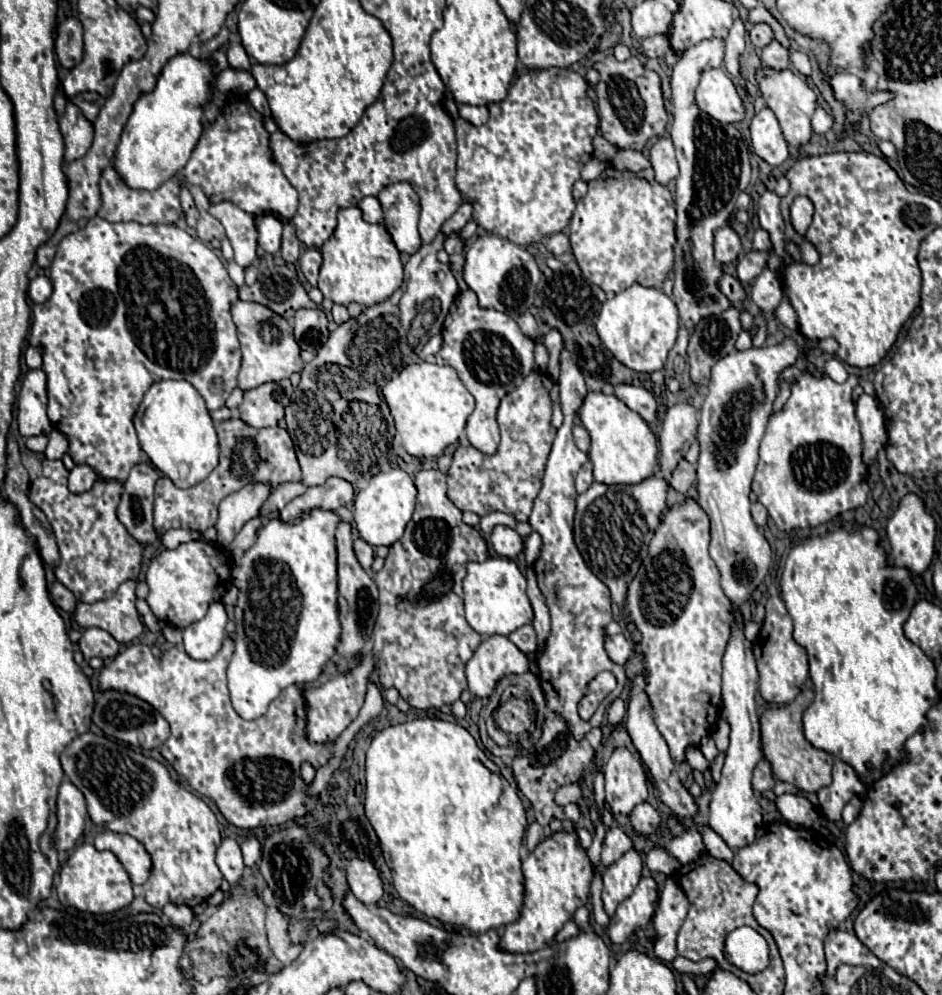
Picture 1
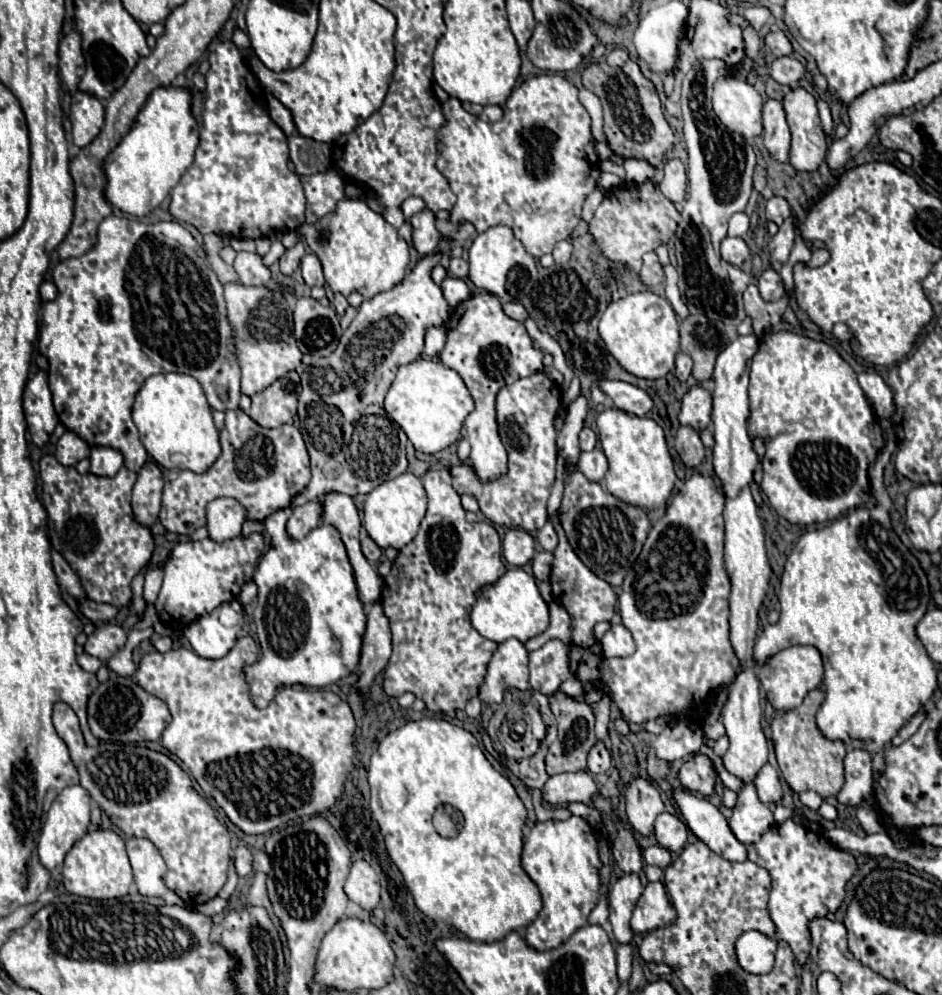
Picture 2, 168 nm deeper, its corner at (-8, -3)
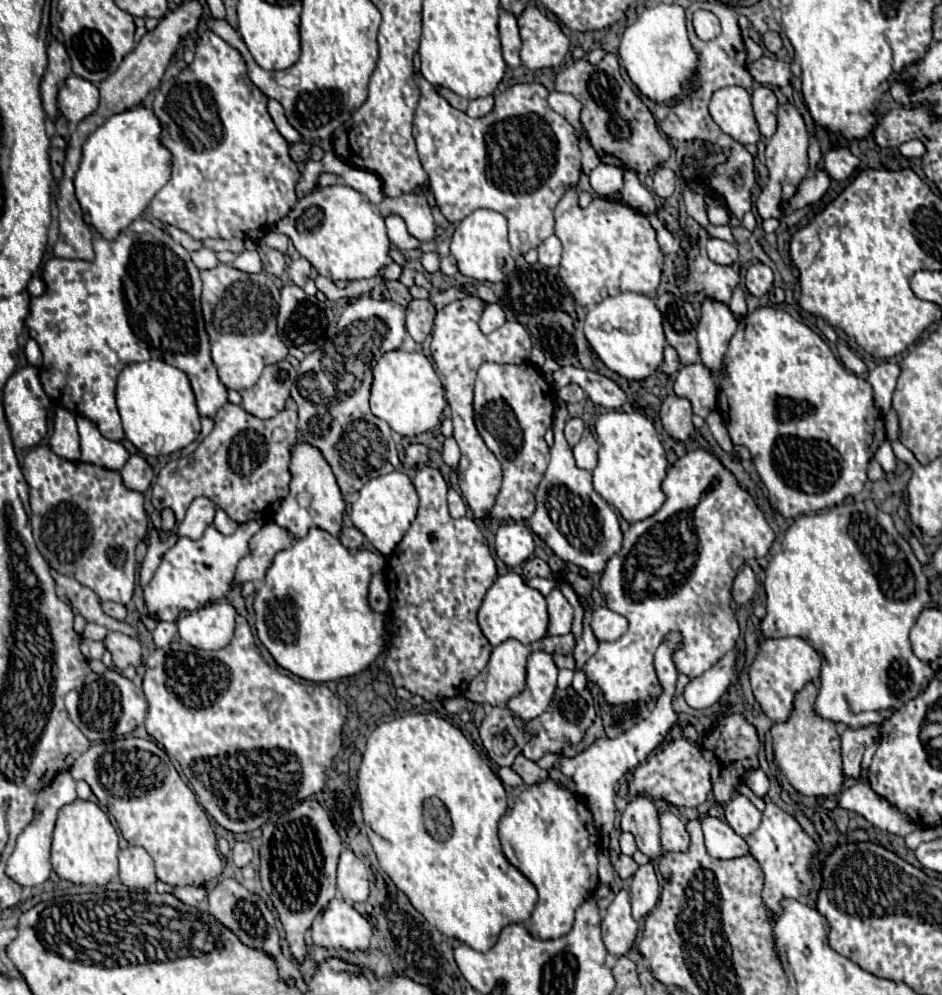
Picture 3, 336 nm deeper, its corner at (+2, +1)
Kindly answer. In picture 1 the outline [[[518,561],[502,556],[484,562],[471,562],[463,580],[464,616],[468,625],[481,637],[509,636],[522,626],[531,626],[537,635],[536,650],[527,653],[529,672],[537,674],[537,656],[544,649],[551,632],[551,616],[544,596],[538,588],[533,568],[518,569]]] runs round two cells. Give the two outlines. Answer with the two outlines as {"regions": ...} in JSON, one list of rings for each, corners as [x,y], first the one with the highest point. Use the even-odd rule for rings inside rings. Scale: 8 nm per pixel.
{"regions":[[[[498,556],[467,565],[467,574],[463,580],[464,616],[468,625],[483,638],[491,637],[491,635],[509,636],[522,626],[531,626],[533,622],[534,613],[527,594],[527,580],[523,569],[521,568],[521,571],[518,569],[517,563],[516,560]]],[[[533,568],[524,569],[525,579],[527,580],[527,594],[534,613],[531,628],[537,635],[536,650],[527,653],[529,672],[537,674],[537,656],[544,649],[546,640],[551,632],[551,616],[546,605],[544,596],[538,588],[537,577]]]]}

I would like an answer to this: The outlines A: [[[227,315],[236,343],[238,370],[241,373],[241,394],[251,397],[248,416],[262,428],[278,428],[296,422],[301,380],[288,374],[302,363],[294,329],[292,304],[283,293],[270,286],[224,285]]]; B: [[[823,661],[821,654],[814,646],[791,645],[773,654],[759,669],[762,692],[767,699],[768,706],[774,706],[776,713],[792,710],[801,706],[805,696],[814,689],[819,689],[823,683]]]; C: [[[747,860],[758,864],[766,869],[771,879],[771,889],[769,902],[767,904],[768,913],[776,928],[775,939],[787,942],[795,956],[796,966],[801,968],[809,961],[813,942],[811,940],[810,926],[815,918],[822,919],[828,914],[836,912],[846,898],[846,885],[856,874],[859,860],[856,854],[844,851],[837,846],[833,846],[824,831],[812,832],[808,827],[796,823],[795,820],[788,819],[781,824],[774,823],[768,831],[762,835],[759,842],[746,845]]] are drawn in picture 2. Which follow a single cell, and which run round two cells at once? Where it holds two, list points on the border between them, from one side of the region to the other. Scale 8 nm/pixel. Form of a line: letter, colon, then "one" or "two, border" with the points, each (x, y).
A: two, border (288, 374), (276, 379), (264, 389), (250, 396)
B: one
C: one

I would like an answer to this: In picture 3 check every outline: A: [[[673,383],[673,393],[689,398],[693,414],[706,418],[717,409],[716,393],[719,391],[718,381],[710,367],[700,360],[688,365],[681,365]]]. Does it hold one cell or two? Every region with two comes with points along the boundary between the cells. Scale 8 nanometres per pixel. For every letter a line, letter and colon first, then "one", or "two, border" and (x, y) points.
A: one

